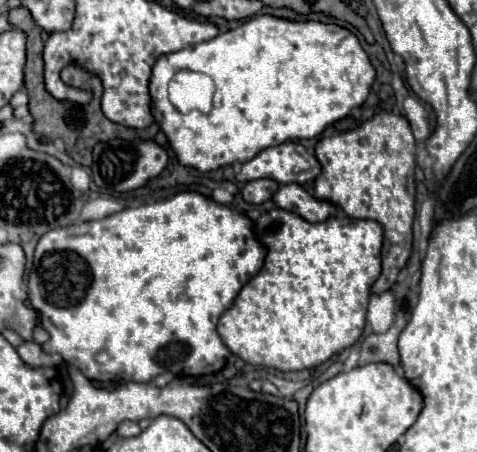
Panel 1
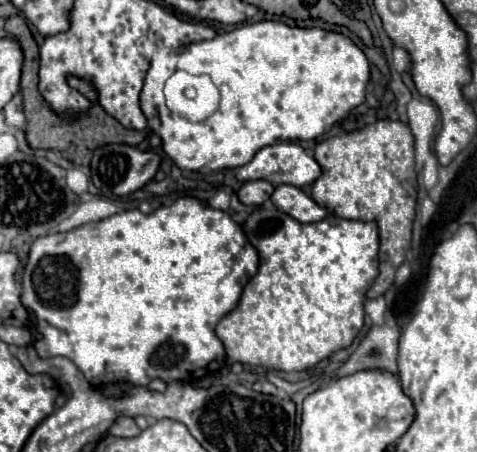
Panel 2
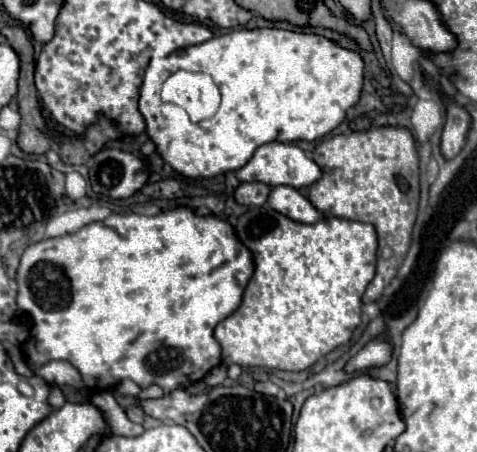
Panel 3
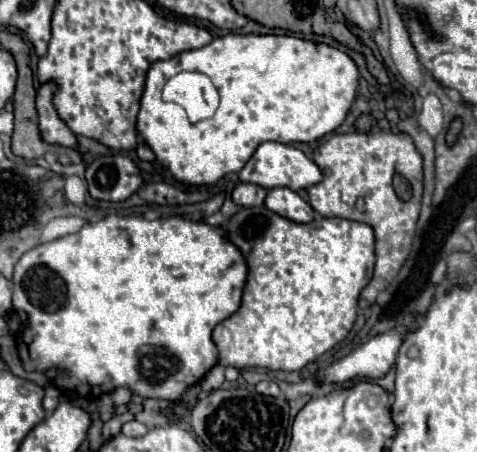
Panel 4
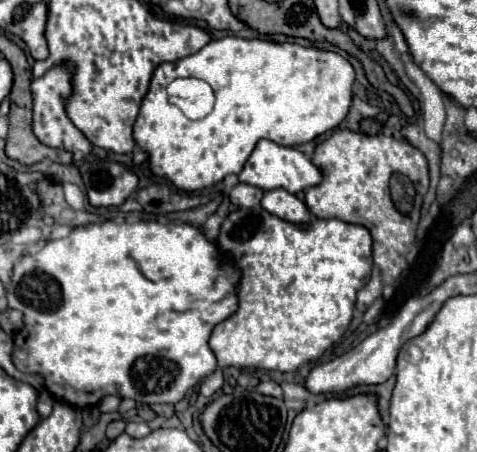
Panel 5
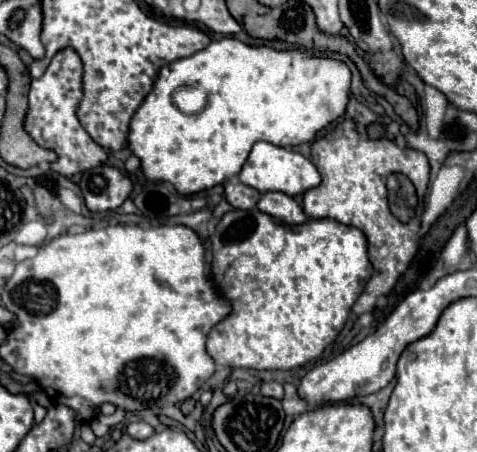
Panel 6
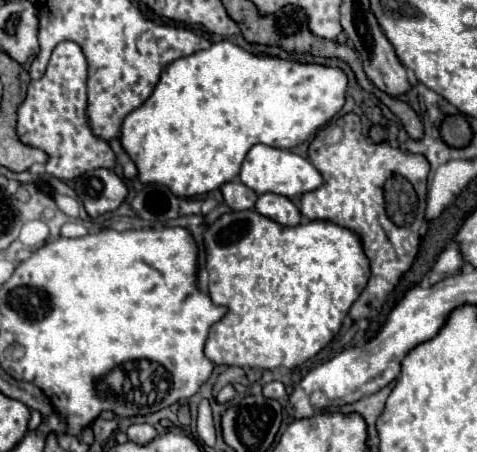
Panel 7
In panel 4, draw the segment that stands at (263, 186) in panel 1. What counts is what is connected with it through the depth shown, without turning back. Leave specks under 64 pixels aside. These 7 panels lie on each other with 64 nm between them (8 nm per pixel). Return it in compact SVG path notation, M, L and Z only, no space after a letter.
M240 182L232 190L232 200L238 206L262 206L264 196L266 196L266 190L262 186L256 186L256 184L242 184Z

